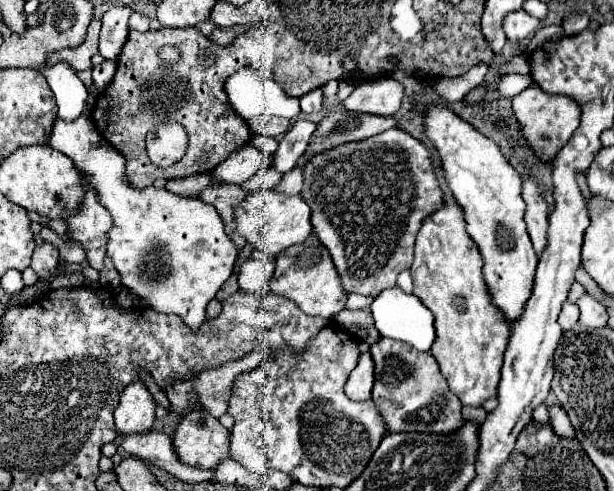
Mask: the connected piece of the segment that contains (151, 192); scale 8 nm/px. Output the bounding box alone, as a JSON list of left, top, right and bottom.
[47,107,239,329]

